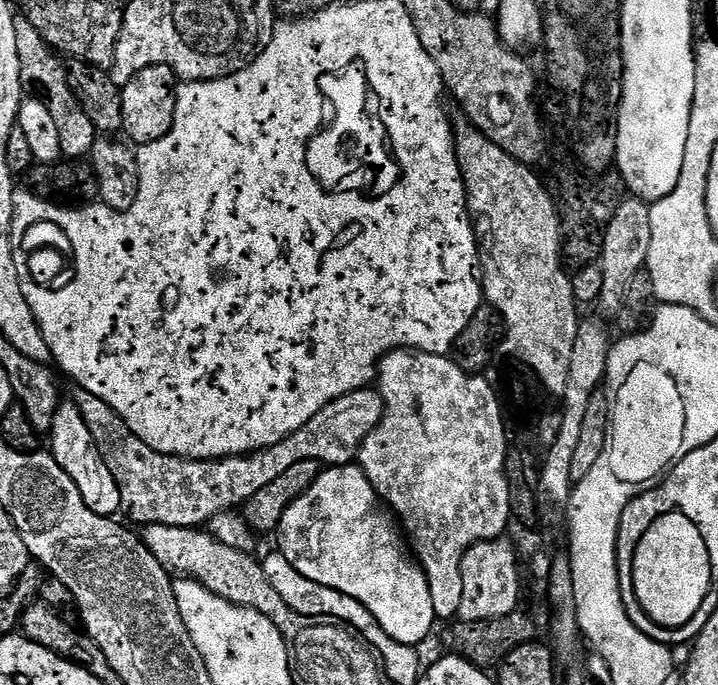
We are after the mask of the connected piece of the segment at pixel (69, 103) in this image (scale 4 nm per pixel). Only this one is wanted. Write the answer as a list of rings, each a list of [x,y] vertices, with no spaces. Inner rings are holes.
[[[23,14],[17,15],[14,30],[18,33],[18,62],[22,62],[22,82],[25,89],[44,103],[46,110],[50,110],[54,126],[58,126],[63,155],[74,161],[87,157],[98,139],[98,133],[94,122],[87,117],[86,110],[80,104],[77,91],[69,79],[69,69],[60,61],[63,60],[61,53],[47,44],[42,34]]]

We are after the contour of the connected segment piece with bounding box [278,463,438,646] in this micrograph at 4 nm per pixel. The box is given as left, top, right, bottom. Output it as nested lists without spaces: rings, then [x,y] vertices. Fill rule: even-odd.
[[[355,463],[325,467],[310,490],[306,490],[306,494],[302,494],[302,498],[298,498],[282,514],[279,536],[279,551],[286,553],[295,567],[320,580],[320,583],[329,584],[358,599],[377,619],[379,626],[386,630],[386,634],[390,634],[390,638],[403,644],[420,646],[431,634],[432,627],[437,627],[426,574],[410,551],[397,517],[389,511],[370,478]]]

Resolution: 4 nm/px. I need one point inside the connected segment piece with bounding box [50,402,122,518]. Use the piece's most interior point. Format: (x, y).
(73, 447)

